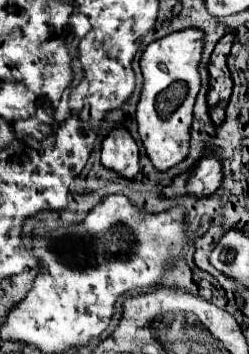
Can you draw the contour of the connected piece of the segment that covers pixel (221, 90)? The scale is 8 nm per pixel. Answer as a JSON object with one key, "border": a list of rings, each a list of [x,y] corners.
{"border":[[[225,35],[213,49],[209,59],[209,93],[207,93],[207,107],[225,107],[231,95],[231,73],[227,69],[227,55],[233,45],[233,35]]]}

